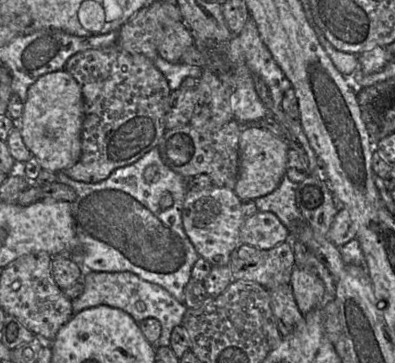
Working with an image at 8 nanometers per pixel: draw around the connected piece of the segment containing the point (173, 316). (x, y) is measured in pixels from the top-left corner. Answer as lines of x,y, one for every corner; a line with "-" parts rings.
85,272
83,283
83,293
71,300
74,314
91,307
107,305
125,311
138,324
147,318
155,318
161,324
161,336
155,347
170,346
171,332
182,324
187,310
184,303
175,299
163,287
145,281
132,272

